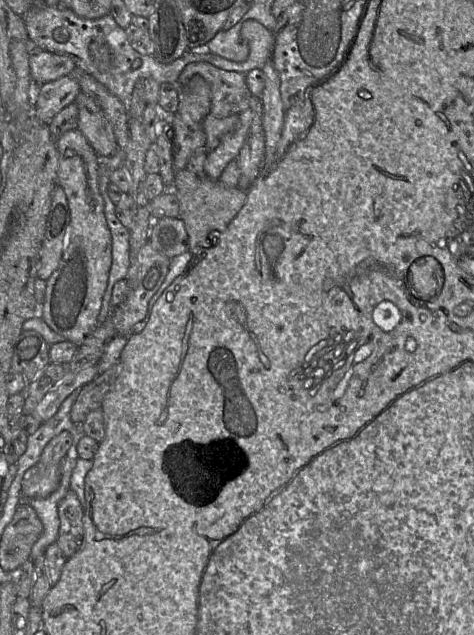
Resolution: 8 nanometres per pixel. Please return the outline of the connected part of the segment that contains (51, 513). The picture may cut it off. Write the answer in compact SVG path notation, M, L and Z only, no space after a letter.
M58 487L47 498L29 500L22 498L22 502L27 502L35 510L43 525L42 534L33 545L30 553L32 562L37 557L43 557L46 548L57 541L60 526L58 505L68 491L64 490L64 487Z

